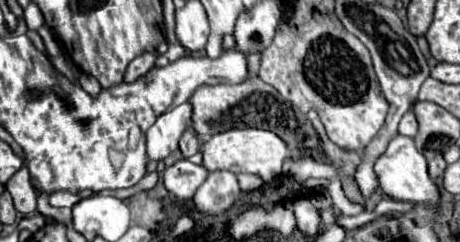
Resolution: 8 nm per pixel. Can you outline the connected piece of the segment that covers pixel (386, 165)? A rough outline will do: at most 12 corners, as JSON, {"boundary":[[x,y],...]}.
{"boundary":[[408,136],[376,160],[380,188],[400,202],[440,206],[438,184]]}

